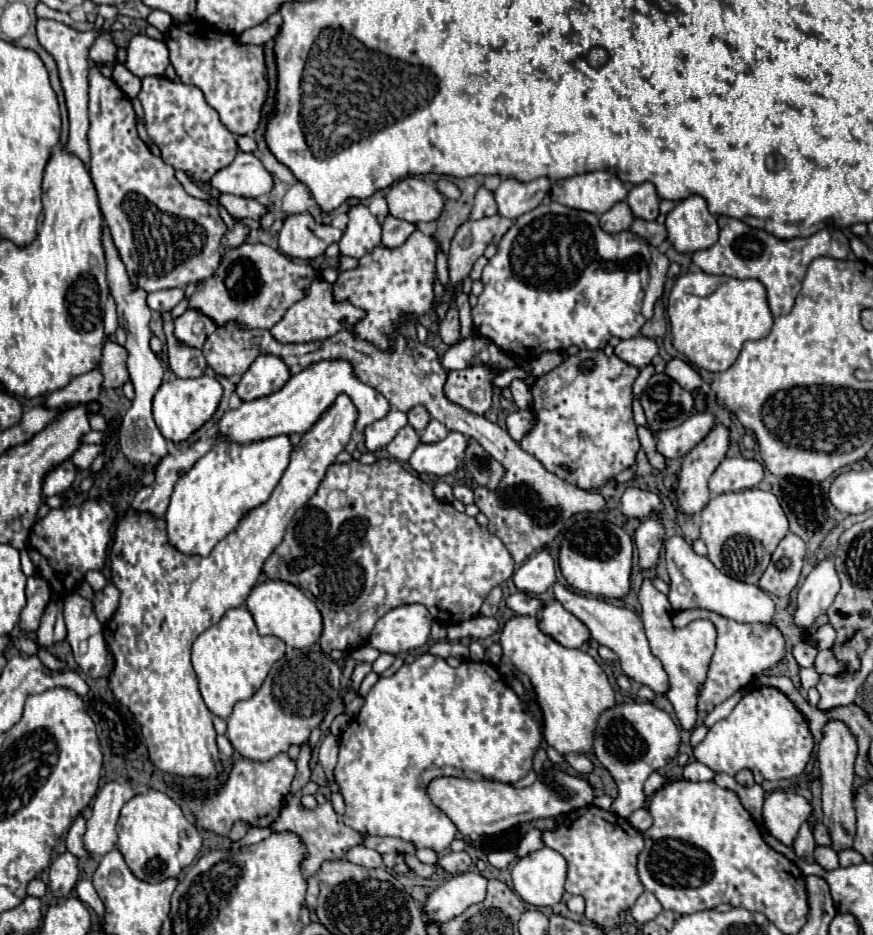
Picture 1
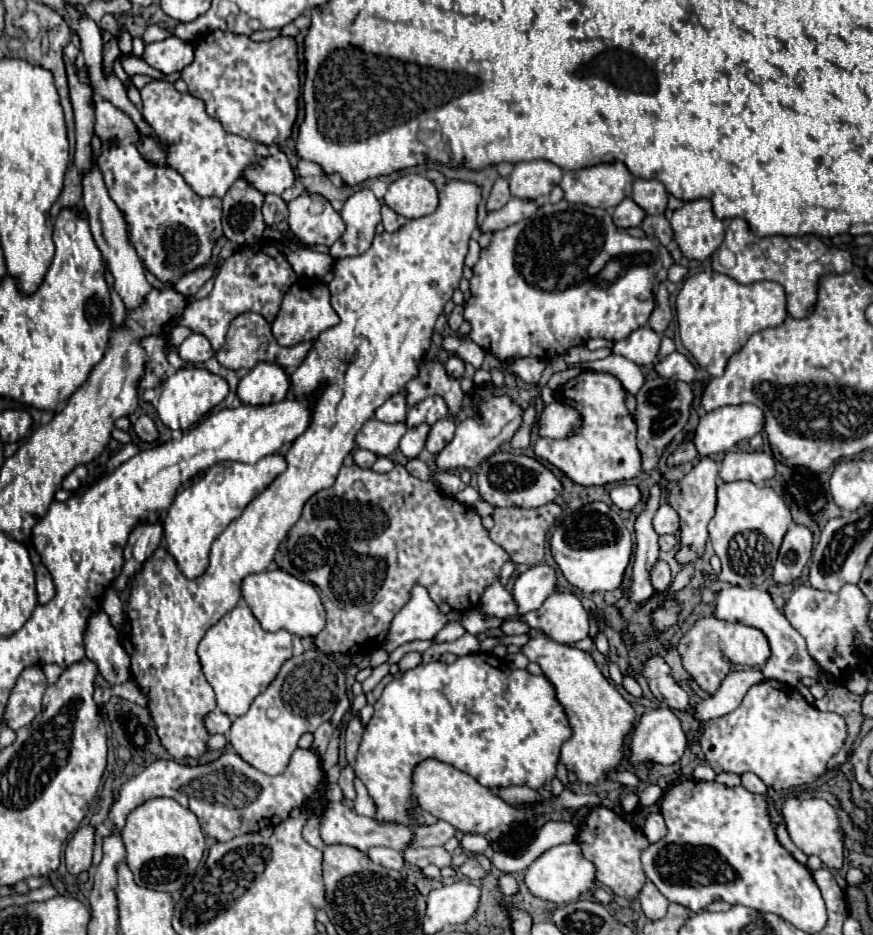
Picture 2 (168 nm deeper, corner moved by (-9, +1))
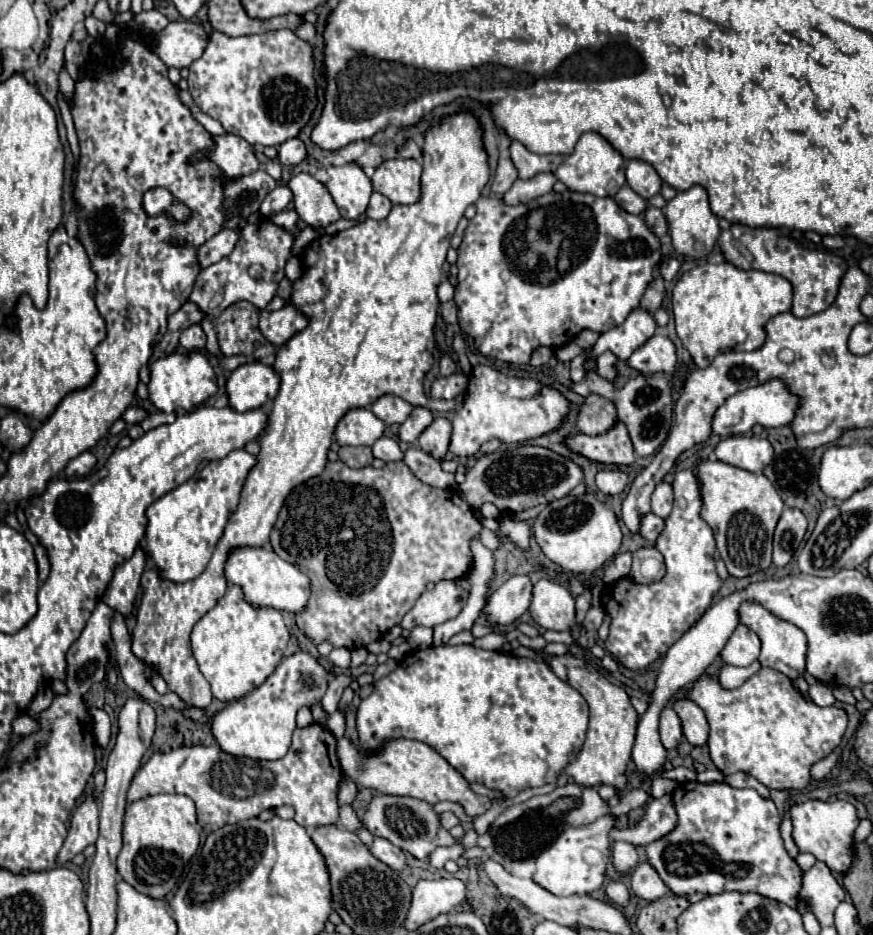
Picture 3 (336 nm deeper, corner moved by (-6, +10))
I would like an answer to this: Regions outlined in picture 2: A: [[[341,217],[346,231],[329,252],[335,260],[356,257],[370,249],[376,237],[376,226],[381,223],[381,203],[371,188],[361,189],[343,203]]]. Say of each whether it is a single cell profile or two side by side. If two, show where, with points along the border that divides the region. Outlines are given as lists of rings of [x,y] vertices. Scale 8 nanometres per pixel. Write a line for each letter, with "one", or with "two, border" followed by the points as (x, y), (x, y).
A: one

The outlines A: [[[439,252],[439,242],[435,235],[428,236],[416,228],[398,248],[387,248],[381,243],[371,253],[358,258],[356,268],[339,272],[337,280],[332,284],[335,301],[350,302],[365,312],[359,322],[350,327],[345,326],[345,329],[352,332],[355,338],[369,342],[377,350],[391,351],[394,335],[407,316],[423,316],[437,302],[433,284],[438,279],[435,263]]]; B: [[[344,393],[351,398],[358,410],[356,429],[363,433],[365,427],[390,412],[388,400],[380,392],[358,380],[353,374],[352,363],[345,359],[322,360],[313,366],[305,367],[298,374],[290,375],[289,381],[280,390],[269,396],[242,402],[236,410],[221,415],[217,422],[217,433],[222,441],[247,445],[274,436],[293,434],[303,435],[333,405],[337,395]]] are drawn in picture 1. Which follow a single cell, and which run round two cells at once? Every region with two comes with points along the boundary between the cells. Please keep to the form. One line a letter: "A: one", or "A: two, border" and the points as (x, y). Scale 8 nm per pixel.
A: one
B: one

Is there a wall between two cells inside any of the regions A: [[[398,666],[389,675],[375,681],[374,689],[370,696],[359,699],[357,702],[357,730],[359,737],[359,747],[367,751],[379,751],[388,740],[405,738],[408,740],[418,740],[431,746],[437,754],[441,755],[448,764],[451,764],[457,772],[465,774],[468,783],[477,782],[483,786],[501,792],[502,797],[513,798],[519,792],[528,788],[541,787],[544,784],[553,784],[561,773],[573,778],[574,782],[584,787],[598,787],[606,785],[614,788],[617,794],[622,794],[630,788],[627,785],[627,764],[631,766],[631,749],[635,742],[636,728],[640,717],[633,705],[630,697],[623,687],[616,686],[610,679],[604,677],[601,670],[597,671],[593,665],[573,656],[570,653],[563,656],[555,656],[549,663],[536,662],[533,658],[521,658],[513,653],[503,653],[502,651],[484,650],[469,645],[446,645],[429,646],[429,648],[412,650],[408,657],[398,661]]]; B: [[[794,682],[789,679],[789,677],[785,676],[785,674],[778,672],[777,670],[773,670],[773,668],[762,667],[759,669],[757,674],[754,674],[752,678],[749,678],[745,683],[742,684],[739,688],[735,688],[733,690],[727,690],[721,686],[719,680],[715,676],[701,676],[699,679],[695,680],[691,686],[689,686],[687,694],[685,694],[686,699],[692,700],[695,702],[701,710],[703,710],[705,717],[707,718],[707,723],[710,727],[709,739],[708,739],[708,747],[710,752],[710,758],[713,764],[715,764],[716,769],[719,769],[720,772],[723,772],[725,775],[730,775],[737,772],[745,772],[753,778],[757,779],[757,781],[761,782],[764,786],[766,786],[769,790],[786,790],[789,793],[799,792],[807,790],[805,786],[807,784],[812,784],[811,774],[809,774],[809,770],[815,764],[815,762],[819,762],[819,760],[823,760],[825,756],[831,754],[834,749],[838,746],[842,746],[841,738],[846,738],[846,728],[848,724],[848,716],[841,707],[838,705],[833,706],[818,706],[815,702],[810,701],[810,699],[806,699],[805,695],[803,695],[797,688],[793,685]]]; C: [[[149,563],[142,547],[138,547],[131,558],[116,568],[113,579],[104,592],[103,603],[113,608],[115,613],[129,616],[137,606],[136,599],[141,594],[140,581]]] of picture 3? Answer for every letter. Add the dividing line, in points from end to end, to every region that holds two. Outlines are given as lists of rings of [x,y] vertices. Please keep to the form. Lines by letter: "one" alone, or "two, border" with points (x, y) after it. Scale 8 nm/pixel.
A: two, border (549, 663), (548, 666), (584, 699), (588, 708), (584, 742), (564, 772)
B: one
C: one

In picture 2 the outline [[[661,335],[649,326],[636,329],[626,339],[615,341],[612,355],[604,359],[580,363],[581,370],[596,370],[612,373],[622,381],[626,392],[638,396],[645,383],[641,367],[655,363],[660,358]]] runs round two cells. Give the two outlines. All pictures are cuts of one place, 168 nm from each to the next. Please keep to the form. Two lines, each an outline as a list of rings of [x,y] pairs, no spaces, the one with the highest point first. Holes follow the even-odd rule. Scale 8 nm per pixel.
[[[645,326],[633,331],[626,339],[615,341],[611,351],[642,367],[655,363],[660,358],[660,339],[661,335]]]
[[[612,354],[597,361],[586,361],[580,363],[578,368],[581,370],[606,371],[616,375],[622,381],[626,392],[630,393],[634,398],[638,396],[638,392],[645,383],[641,367],[635,365],[633,361],[629,361],[626,357],[622,357],[622,355]]]

